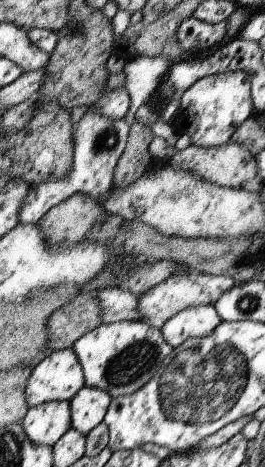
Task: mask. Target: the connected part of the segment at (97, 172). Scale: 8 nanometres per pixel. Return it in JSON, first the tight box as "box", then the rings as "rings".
{"box":[18,110,130,224],"rings":[[[89,110],[79,119],[77,129],[73,133],[74,153],[69,173],[59,180],[37,183],[32,186],[22,202],[18,219],[21,224],[37,224],[54,206],[62,203],[74,194],[90,196],[97,203],[106,199],[108,192],[114,187],[114,170],[125,150],[130,126],[124,119],[110,119],[99,110]]]}

